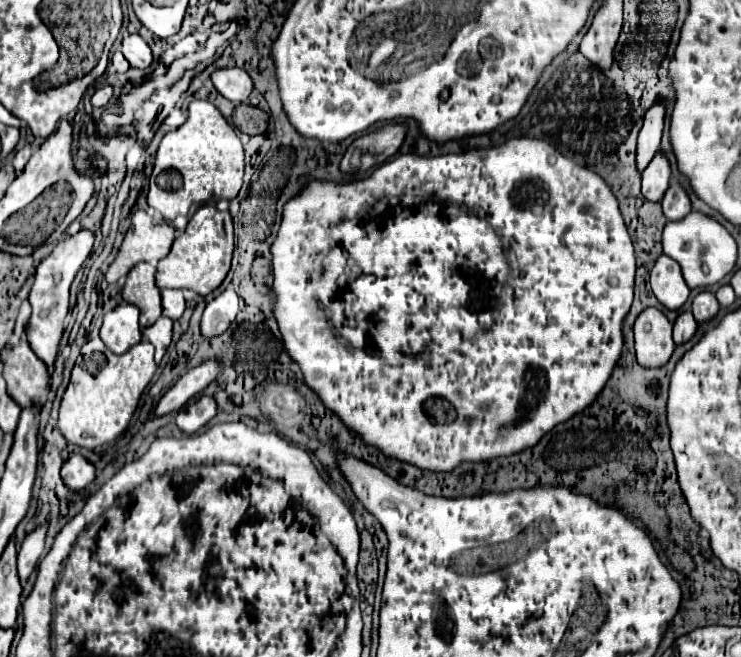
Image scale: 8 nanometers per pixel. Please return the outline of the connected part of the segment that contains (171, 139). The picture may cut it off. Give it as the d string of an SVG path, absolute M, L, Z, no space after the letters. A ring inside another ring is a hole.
M191 101L189 105L189 119L175 131L169 131L157 151L155 167L151 173L151 185L149 185L149 207L163 213L167 221L173 221L177 215L187 215L193 203L207 203L211 199L235 199L241 183L243 183L243 145L235 133L235 129L225 121L225 117L219 113L219 109L209 101Z

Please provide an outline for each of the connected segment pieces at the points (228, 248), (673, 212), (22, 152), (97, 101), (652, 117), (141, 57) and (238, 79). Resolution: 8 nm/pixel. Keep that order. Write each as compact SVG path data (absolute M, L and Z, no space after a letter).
M203 205L191 217L185 233L175 239L171 253L157 265L157 287L163 289L191 289L199 295L215 291L229 273L233 253L233 221L229 211L219 211L213 205Z
M671 185L667 189L661 201L661 207L663 207L663 215L667 217L667 221L681 221L683 217L691 213L691 201L681 185Z
M25 145L25 147L21 147L21 149L15 153L15 157L13 157L13 167L15 167L17 173L27 165L29 157L31 157L31 145Z
M105 85L102 88L97 88L93 97L91 97L91 104L94 108L105 107L113 97L113 87L111 85Z
M663 105L651 107L645 115L645 123L637 141L637 171L639 173L645 171L645 167L651 163L651 159L659 151L659 141L663 133L663 117L665 117Z
M129 35L127 39L123 39L121 51L123 51L125 59L131 63L131 67L135 67L135 69L147 69L153 63L151 49L143 41L141 35Z
M237 67L215 71L211 81L217 87L217 91L233 103L245 103L247 97L251 95L251 91L253 91L251 77L247 75L247 71L237 69Z

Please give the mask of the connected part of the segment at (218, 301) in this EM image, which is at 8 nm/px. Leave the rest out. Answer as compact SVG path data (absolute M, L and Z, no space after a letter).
M225 289L217 297L213 297L203 311L203 319L201 319L203 337L213 337L229 329L231 323L235 321L237 309L239 309L237 293L233 289Z

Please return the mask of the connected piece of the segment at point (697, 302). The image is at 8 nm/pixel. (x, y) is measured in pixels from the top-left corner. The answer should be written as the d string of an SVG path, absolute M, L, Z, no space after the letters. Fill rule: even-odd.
M703 291L693 299L693 317L697 323L707 323L717 313L719 313L719 303L717 303L717 297L713 293Z

